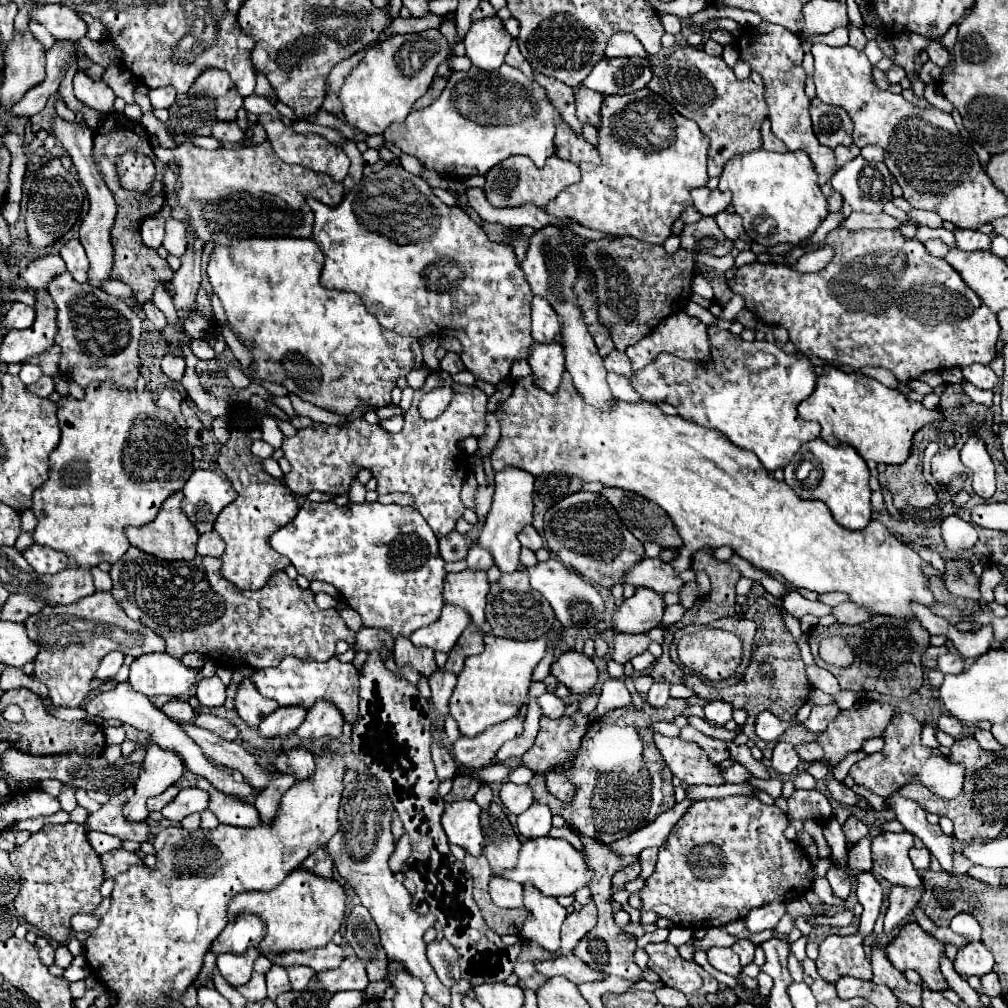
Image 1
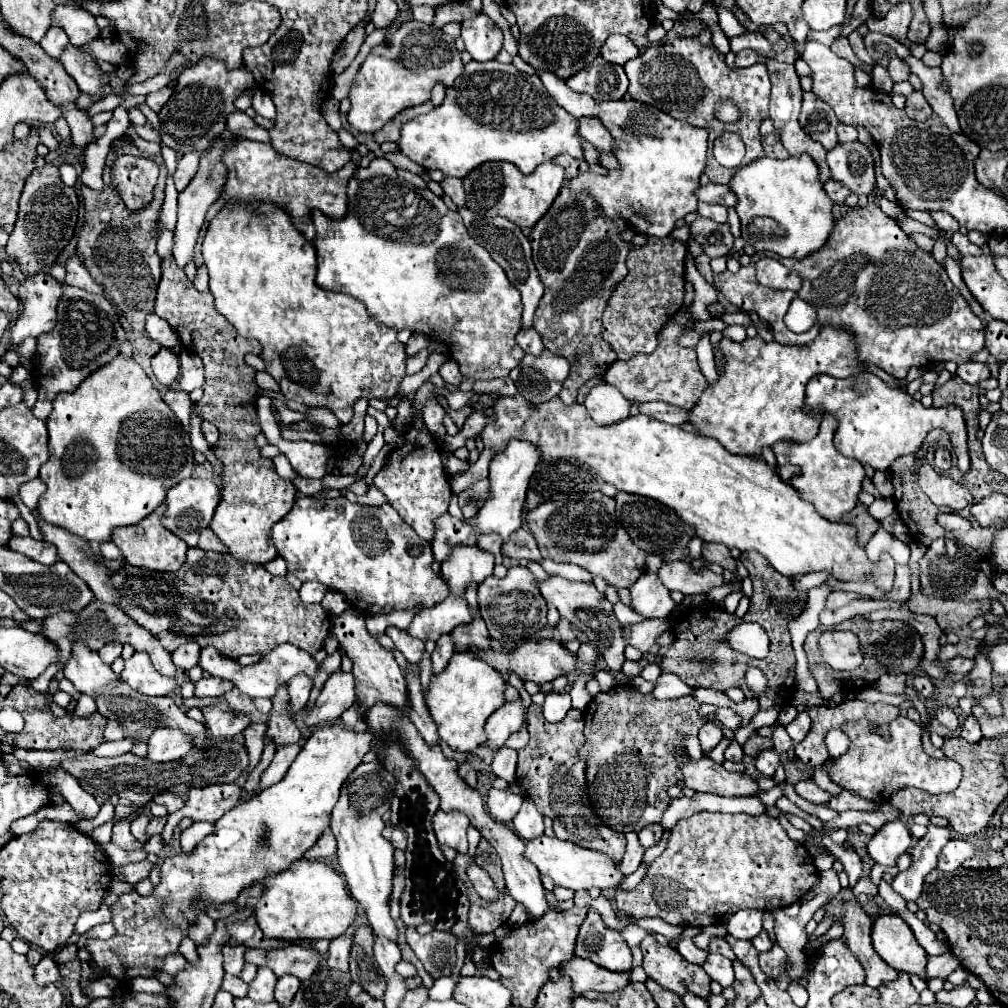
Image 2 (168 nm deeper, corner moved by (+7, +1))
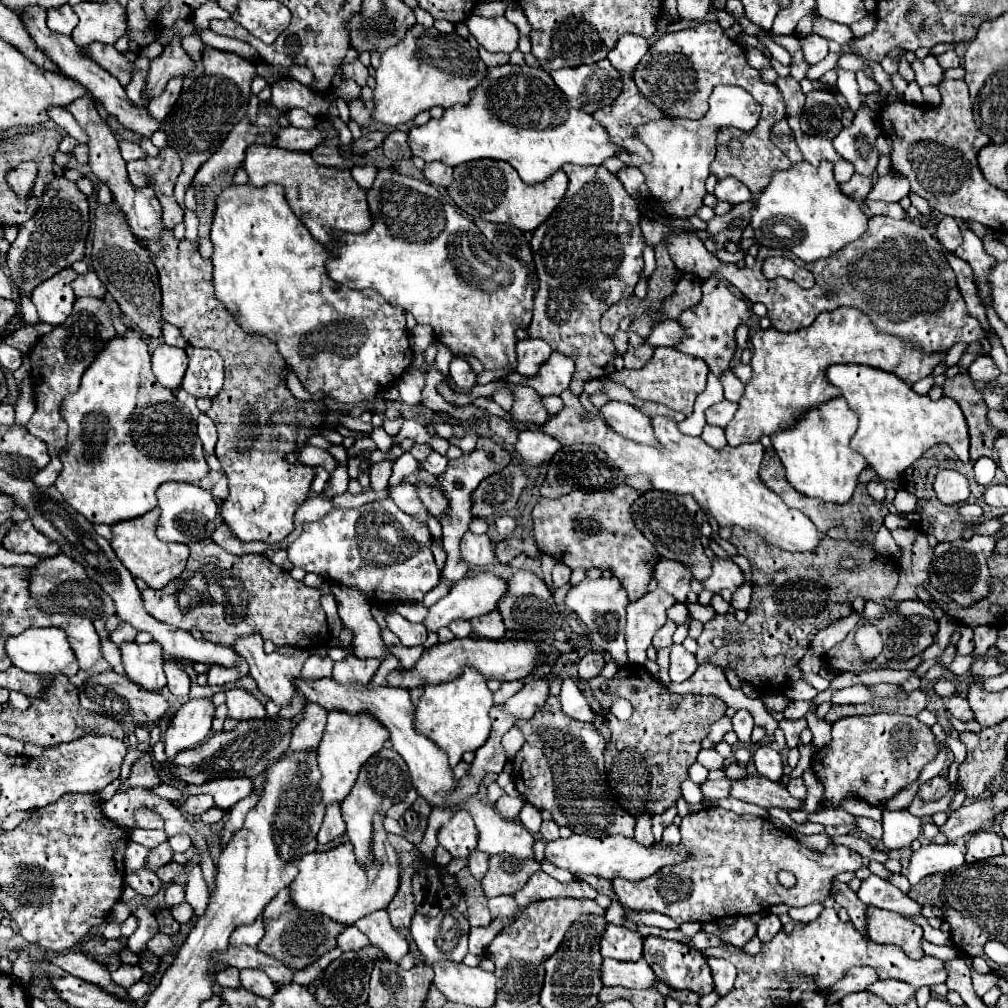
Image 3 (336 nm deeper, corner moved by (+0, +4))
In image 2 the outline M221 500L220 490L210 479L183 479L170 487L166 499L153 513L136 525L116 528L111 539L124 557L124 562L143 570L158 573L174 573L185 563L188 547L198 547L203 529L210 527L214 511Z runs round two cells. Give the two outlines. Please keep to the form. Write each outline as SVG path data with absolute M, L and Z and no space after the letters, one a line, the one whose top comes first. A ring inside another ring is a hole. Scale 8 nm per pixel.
M197 476L183 479L167 490L162 526L182 539L188 547L198 547L201 531L210 527L219 500L221 500L220 490L213 480L198 478Z
M166 504L159 505L153 513L147 515L136 525L128 525L116 528L112 531L111 539L124 557L124 562L139 567L143 570L158 573L174 573L181 570L181 566L185 563L185 554L188 546L182 539L179 539L171 531L162 526L162 518L165 513Z

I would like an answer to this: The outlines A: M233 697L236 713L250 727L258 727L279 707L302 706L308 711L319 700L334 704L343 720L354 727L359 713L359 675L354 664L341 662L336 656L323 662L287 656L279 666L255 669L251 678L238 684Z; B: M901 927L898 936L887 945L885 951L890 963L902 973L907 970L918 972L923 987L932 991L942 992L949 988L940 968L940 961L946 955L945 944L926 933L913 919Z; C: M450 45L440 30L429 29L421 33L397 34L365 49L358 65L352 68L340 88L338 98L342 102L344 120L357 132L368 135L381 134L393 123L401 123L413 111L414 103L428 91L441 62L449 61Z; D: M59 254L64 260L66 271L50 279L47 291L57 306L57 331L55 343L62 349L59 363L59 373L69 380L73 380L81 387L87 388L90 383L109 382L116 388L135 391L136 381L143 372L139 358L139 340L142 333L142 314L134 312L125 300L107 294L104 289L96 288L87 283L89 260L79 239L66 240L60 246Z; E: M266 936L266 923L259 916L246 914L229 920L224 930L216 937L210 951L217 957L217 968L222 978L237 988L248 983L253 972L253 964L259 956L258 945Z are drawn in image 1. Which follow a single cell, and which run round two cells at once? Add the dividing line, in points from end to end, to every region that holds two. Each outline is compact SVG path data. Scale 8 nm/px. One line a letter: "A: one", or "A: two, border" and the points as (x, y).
A: two, border (251, 678), (254, 686), (265, 697), (273, 699), (279, 706)
B: one
C: one
D: two, border (66, 268), (75, 281), (86, 283)
E: two, border (257, 947), (252, 946), (240, 953), (223, 952), (216, 956)

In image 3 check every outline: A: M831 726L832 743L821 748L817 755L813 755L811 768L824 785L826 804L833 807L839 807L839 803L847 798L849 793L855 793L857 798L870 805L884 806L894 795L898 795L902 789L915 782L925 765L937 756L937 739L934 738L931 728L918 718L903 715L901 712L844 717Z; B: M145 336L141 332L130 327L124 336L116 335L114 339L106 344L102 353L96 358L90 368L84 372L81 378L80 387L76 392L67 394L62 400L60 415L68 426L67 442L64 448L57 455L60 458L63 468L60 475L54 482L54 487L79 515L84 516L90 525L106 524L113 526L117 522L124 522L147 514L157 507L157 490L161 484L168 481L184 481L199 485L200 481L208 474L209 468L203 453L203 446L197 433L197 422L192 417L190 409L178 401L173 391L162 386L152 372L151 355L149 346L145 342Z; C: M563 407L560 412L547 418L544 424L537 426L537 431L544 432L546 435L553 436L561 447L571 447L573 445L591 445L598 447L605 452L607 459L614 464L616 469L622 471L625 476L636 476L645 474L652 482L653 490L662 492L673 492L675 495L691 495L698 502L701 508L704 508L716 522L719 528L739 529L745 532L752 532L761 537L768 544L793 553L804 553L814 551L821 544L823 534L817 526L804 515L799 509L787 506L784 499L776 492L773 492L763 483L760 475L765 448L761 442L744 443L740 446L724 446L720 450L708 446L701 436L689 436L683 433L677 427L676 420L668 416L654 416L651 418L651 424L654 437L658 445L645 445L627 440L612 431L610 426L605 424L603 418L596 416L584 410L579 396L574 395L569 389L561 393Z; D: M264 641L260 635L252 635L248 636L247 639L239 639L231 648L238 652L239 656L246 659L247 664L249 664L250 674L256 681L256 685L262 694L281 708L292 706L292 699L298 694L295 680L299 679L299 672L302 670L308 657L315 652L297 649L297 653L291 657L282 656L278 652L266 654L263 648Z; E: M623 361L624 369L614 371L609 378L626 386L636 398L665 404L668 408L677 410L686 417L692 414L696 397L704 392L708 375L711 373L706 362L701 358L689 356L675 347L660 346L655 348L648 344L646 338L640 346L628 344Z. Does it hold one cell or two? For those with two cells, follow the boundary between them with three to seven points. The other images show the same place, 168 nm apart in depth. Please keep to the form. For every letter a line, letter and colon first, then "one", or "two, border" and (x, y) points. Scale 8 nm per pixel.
A: one
B: one
C: one
D: one
E: two, border (655, 348), (641, 367), (624, 367)

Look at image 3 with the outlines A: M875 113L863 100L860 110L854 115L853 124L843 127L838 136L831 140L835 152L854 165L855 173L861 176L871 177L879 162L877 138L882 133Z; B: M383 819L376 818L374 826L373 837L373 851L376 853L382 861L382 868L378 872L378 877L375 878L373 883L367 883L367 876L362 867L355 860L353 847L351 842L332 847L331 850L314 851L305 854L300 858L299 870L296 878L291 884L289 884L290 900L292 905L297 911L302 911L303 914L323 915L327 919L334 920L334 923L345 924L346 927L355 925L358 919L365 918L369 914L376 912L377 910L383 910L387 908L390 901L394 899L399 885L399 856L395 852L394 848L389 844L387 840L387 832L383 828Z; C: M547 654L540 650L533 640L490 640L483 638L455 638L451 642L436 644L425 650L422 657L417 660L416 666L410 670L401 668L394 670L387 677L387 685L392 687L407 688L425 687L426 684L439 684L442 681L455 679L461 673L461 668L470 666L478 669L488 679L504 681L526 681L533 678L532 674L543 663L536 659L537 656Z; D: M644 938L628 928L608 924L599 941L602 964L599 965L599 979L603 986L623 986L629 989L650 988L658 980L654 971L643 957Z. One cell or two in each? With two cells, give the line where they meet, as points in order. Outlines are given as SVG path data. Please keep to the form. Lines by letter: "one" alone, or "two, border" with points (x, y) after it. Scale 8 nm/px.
A: one
B: one
C: one
D: two, border (643, 957), (635, 961), (619, 960), (610, 957), (603, 959)

